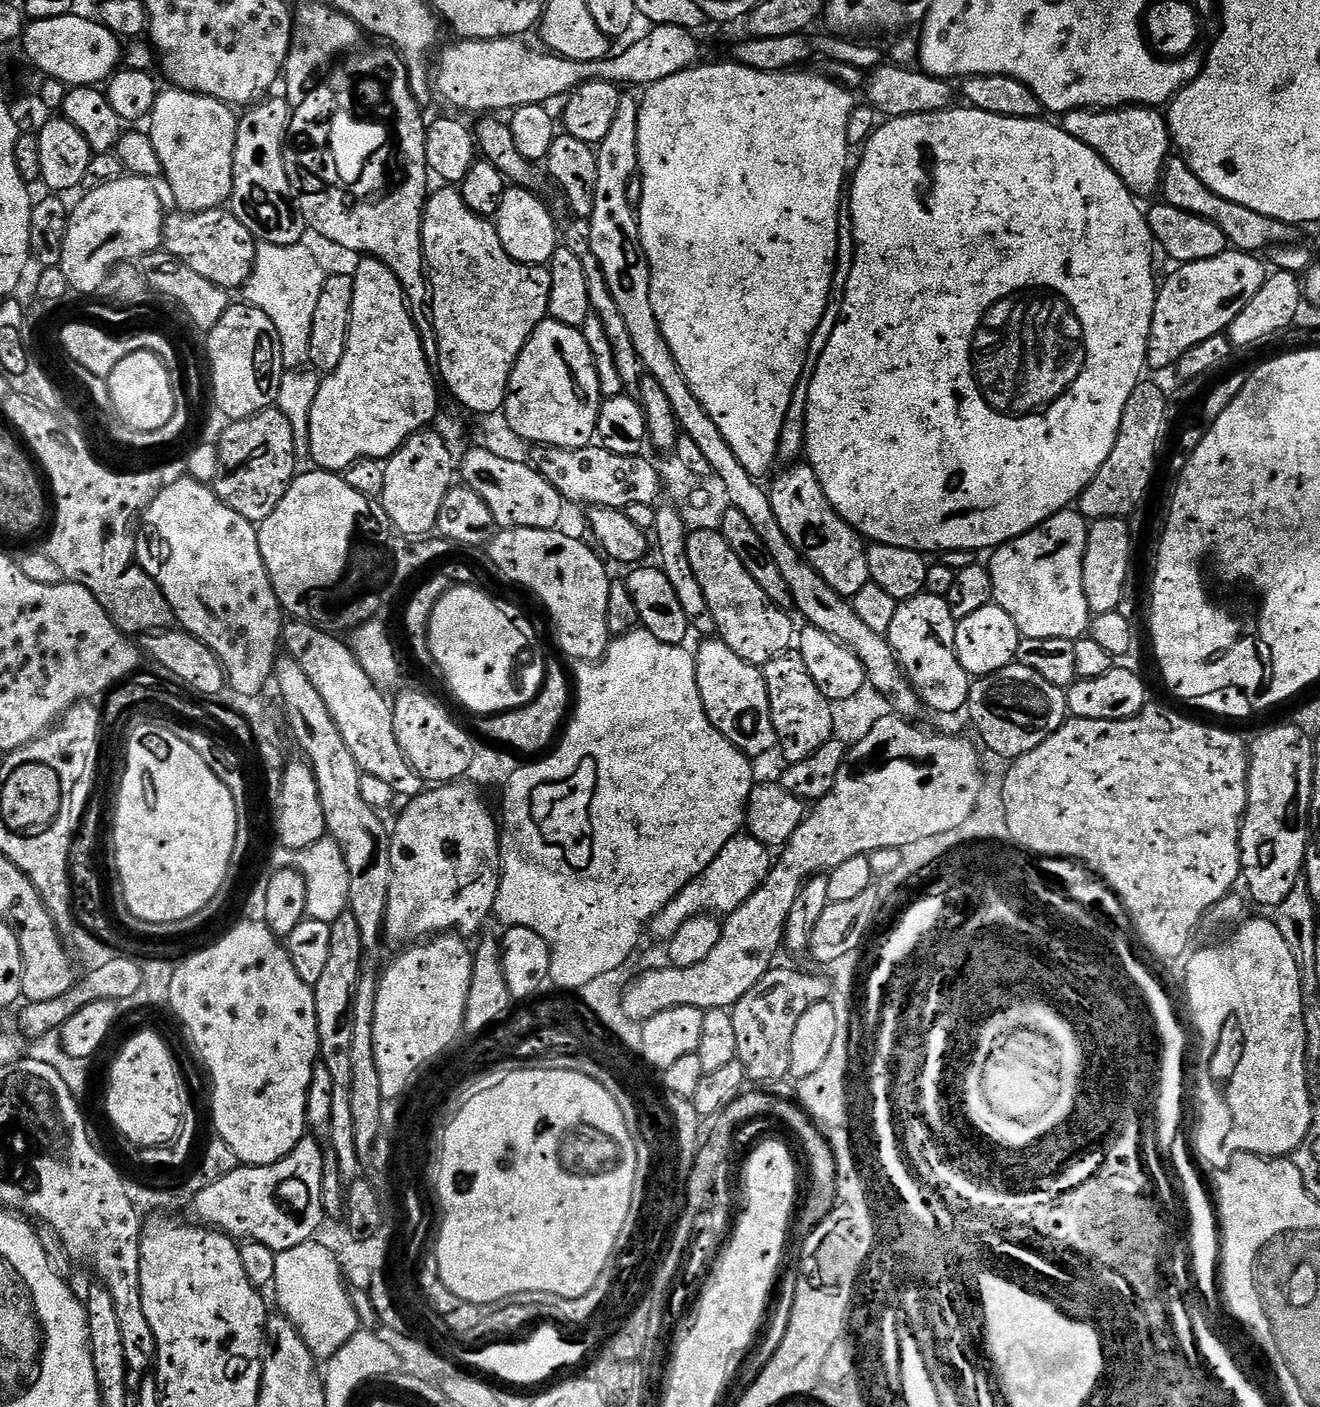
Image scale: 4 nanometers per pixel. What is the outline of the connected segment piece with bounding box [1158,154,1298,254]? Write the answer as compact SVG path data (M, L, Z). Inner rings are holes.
M1179 154L1173 155L1164 163L1158 192L1159 195L1164 195L1161 196L1163 203L1178 206L1178 210L1186 210L1186 214L1198 214L1198 218L1214 222L1214 226L1218 226L1218 230L1226 234L1229 245L1235 251L1264 254L1280 244L1297 243L1297 225L1270 218L1266 214L1258 214L1258 210L1246 210L1246 206L1238 206L1238 202L1230 202L1214 194L1214 190L1210 190L1200 181L1198 174L1190 170L1188 163Z

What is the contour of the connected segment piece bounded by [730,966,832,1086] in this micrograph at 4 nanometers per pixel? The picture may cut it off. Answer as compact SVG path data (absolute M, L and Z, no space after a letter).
M774 966L747 994L742 994L731 1008L734 1018L734 1039L738 1041L737 1060L742 1062L749 1081L768 1086L771 1080L789 1079L790 1042L794 1042L794 1026L810 1006L823 1004L832 995L829 977L799 972L796 968Z

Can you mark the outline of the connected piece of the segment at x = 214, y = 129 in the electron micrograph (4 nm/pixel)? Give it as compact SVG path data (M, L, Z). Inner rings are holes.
M175 86L167 90L169 92L161 91L156 97L150 117L150 135L154 142L154 151L158 154L163 179L168 179L168 188L180 207L177 209L181 213L191 214L225 207L232 199L237 113L218 98L210 98L197 92L185 92L183 88Z

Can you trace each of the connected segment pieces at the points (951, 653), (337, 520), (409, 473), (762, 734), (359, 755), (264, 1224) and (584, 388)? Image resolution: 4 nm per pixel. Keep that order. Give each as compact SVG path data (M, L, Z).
M924 590L920 595L899 601L886 635L888 644L894 650L925 709L960 713L967 709L973 677L962 670L962 662L958 662L954 646L956 622L954 614L950 614L947 599Z
M301 471L293 479L282 502L274 506L274 514L258 526L262 562L266 562L268 577L280 607L288 614L296 609L296 600L300 600L308 588L328 584L328 580L336 580L336 576L340 576L340 568L350 563L348 536L352 536L352 524L368 516L364 496L353 490L343 475L311 471Z
M435 430L415 432L393 456L388 457L384 469L386 486L382 486L378 503L384 508L384 515L393 529L404 538L424 538L435 533L438 510L442 510L442 502L454 486L453 449Z
M704 638L699 641L700 649L695 649L696 681L698 694L702 698L702 706L706 710L706 718L732 745L749 758L764 756L768 751L777 747L774 722L770 718L770 694L766 694L764 673L757 665L746 662L726 646L726 642L719 638Z
M289 619L282 629L282 644L287 655L293 656L298 662L298 666L302 666L302 670L306 670L306 678L310 678L310 682L314 682L314 690L318 690L318 694L322 694L322 702L326 702L326 710L330 710L342 738L346 738L346 746L350 750L350 754L354 754L354 762L358 762L361 773L374 774L374 778L387 782L397 798L419 796L421 792L425 791L426 782L412 769L406 754L402 754L397 739L394 738L390 700L384 697L387 695L368 677L366 670L362 670L351 647L345 641L343 644L340 640L343 639L339 635L326 632L323 628L315 628L313 624L304 624L301 620Z
M305 1138L278 1162L253 1168L239 1166L194 1197L201 1225L215 1226L237 1241L257 1240L276 1253L311 1241L320 1223L325 1223L322 1206L322 1166L326 1155L321 1141Z
M545 318L530 334L518 362L510 374L508 397L502 409L510 428L532 446L546 448L587 448L597 439L597 424L602 403L596 363L583 331Z

